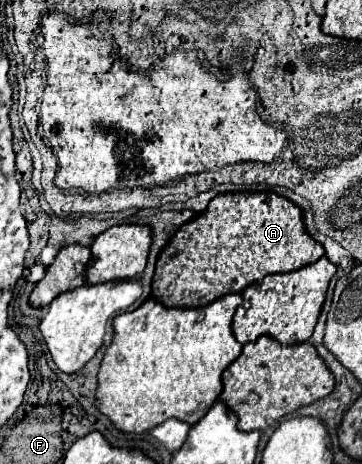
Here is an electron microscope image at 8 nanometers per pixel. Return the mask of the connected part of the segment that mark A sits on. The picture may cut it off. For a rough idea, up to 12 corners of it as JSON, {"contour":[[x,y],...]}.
{"contour":[[277,193],[179,227],[151,297],[197,309],[323,255]]}

